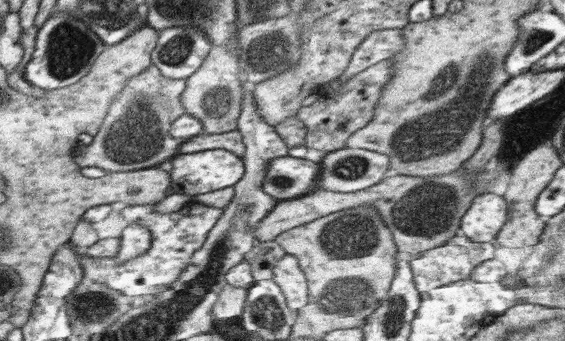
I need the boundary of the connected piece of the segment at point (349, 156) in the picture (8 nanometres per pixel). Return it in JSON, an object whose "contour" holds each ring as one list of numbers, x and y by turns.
{"contour":[[336,150,328,152,322,162,318,190,332,192,362,192,382,182,390,172,388,156,372,150]]}

